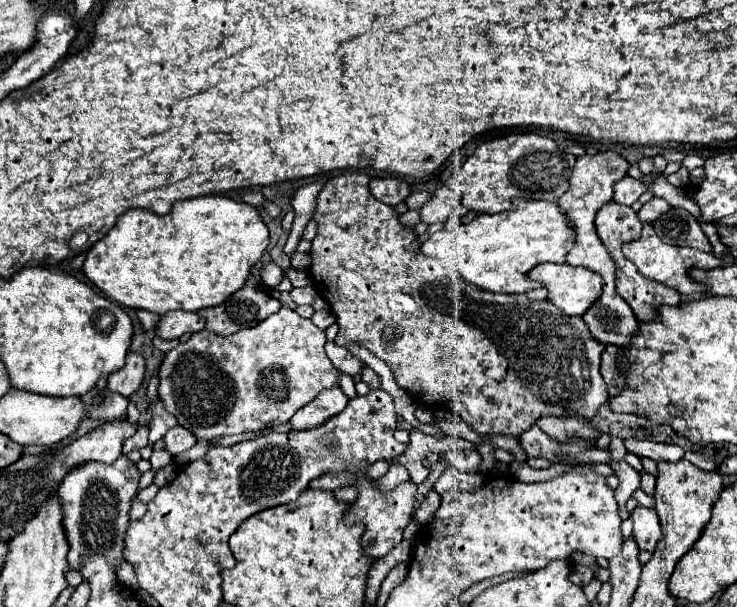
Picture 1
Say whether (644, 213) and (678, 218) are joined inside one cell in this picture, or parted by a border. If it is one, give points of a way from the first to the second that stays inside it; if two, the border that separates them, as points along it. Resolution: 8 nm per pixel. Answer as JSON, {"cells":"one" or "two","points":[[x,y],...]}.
{"cells":"two","points":[[653,225],[661,216],[663,216],[663,214],[666,214],[668,212],[668,209],[672,208]]}

